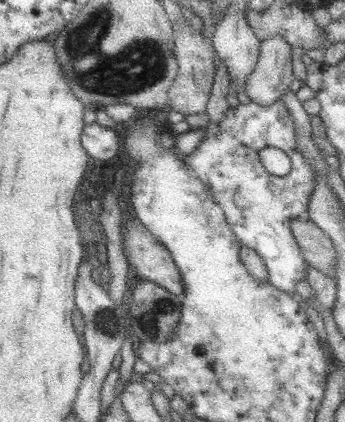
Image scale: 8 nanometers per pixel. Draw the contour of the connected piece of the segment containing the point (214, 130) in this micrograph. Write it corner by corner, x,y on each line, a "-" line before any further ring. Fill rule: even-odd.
280,99
267,107
253,101
247,104
239,103
235,108
229,108
225,121
222,123
210,122
205,129
206,138
191,155
184,157
185,163
197,172
199,179
209,187
217,203
224,208
229,228
240,242
240,247
253,249
257,253
257,257
263,261
268,274
268,282
285,293
294,293
296,283
306,279
306,265
294,241
291,224
296,218
306,216
309,197
315,187
316,175
314,175
312,165
305,161
301,152
296,148
294,125
288,108
-
264,147
276,147
288,155
291,160
291,169
287,175
283,177
271,175
261,165
258,151

